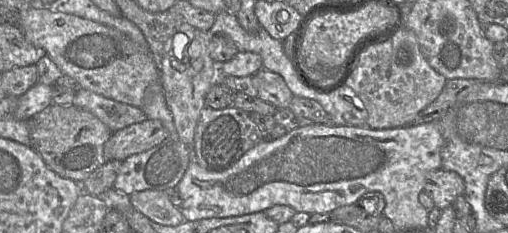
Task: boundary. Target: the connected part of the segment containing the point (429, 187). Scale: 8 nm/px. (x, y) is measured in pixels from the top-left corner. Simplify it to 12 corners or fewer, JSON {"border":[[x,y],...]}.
{"border":[[440,168],[426,176],[424,192],[441,210],[464,194],[464,180]]}

